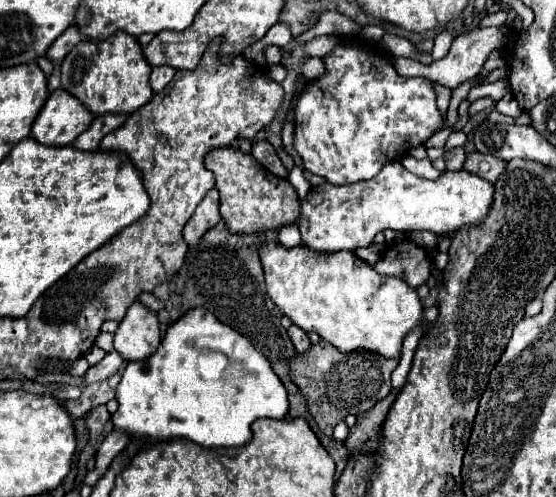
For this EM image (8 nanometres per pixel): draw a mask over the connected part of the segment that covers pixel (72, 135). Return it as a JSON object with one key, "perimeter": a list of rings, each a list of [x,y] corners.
{"perimeter":[[[66,90],[50,92],[30,136],[46,146],[70,146],[92,122],[92,114]]]}

